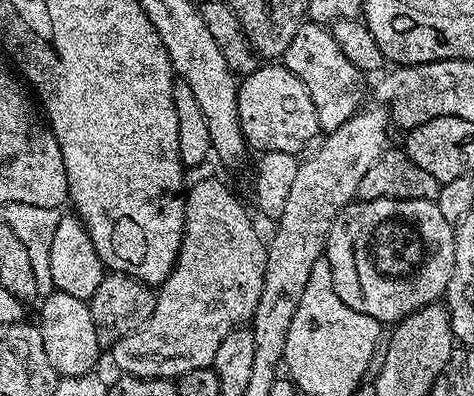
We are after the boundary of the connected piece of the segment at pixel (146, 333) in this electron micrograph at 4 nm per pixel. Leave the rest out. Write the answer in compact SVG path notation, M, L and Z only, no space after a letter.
M207 177L204 181L199 181L195 186L188 188L185 193L185 219L187 226L183 229L183 247L179 251L179 259L175 263L175 269L168 275L167 280L158 286L153 315L149 315L149 323L145 323L133 335L125 335L117 344L110 346L111 361L119 368L120 374L128 377L161 377L164 379L178 379L185 375L185 371L197 371L197 367L211 365L217 355L217 347L221 347L221 339L229 335L229 331L246 326L250 322L251 316L255 314L257 299L261 299L261 285L265 283L265 259L267 258L267 246L264 238L259 238L259 233L255 230L255 225L251 222L251 217L247 214L247 209L235 198L235 193L223 181L218 181L215 177Z

